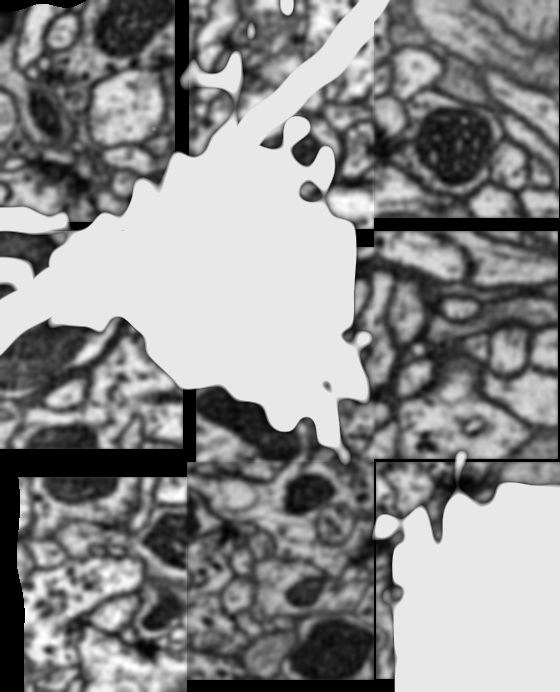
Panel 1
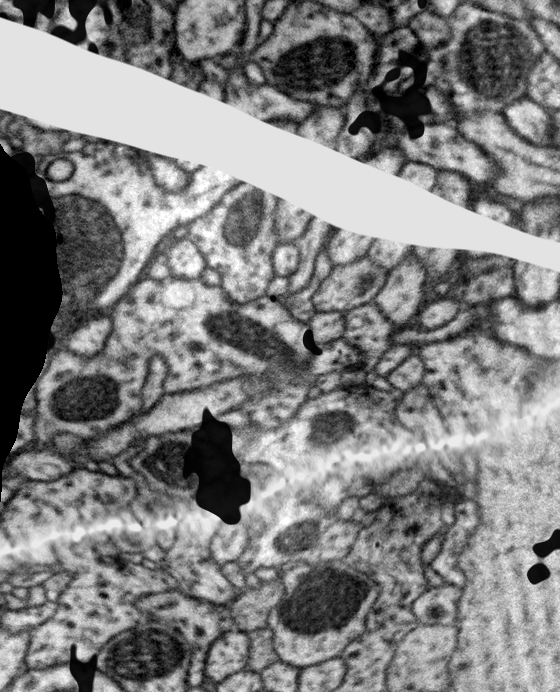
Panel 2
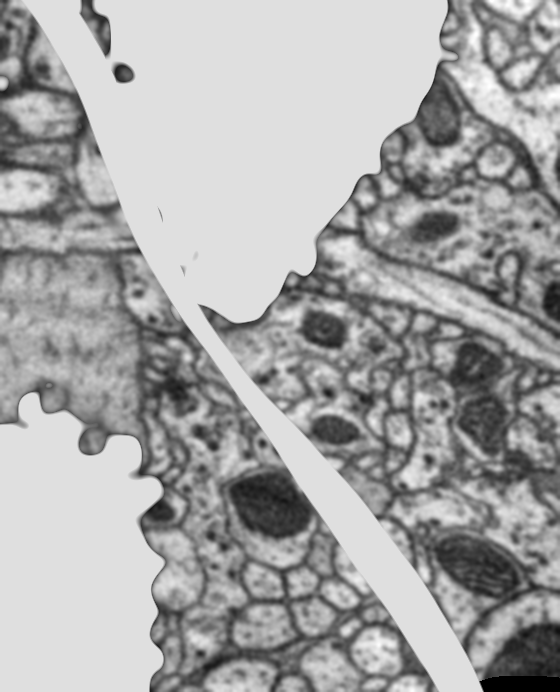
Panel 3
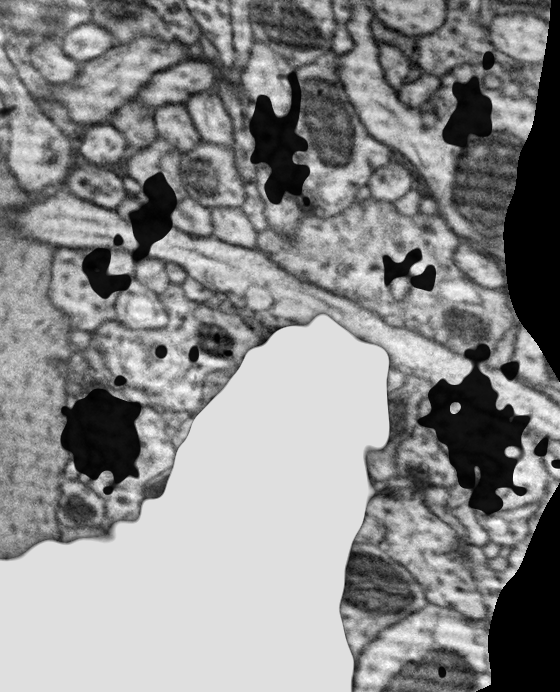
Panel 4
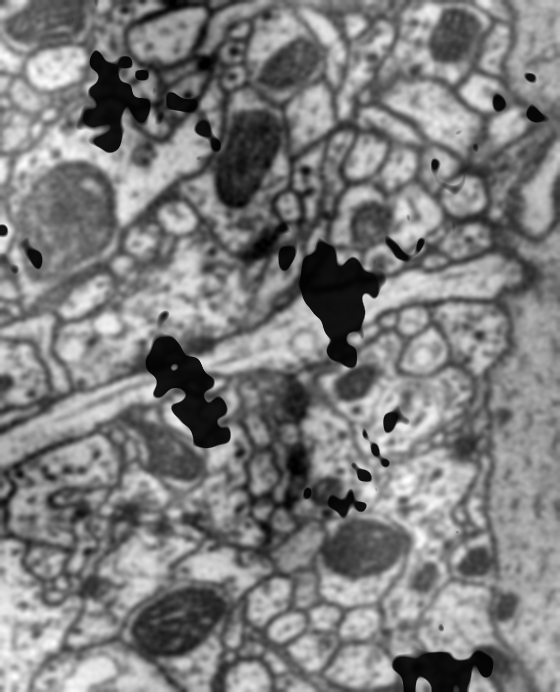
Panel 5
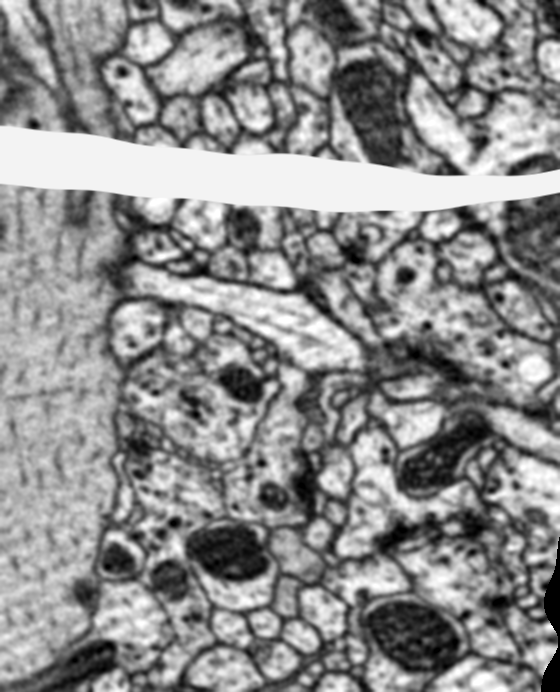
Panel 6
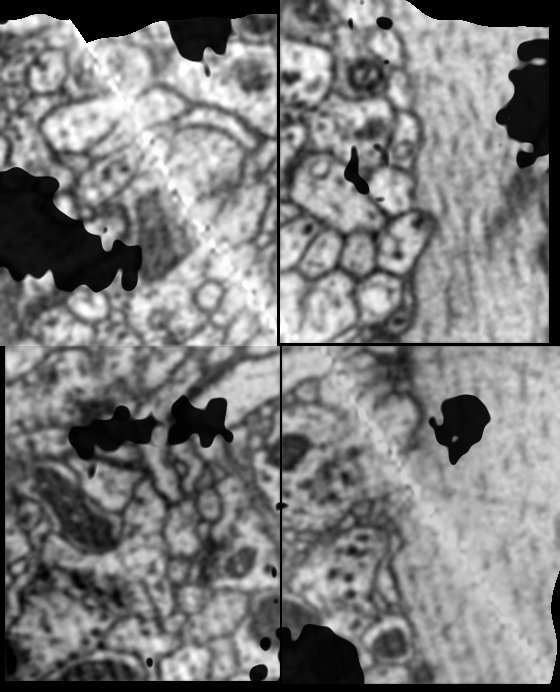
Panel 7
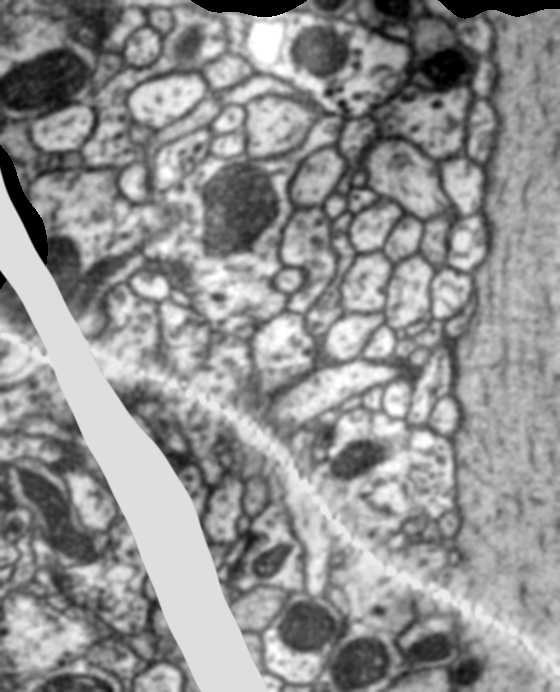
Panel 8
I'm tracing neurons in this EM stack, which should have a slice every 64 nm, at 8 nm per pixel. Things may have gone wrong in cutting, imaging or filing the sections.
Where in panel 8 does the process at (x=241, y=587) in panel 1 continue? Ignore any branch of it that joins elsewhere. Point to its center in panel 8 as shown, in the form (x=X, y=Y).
(x=224, y=508)

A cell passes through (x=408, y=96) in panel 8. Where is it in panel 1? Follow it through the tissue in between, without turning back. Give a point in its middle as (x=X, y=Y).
(x=448, y=146)

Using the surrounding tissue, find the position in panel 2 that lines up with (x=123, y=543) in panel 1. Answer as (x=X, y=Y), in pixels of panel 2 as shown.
(x=119, y=463)

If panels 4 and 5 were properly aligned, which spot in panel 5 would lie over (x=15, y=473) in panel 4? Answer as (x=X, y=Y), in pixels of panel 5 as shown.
(x=538, y=529)

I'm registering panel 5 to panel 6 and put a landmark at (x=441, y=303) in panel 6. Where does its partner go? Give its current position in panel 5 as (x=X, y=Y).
(x=170, y=293)

